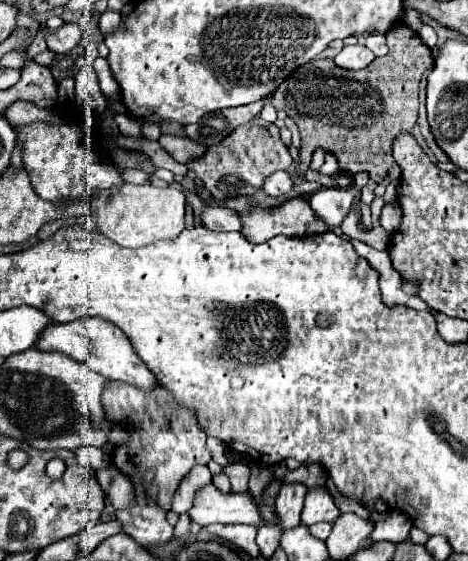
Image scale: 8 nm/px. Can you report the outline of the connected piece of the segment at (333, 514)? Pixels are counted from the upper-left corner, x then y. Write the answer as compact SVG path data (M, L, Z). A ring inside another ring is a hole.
M326 488L308 490L304 510L302 510L302 524L316 524L316 522L334 522L340 516L330 492Z

